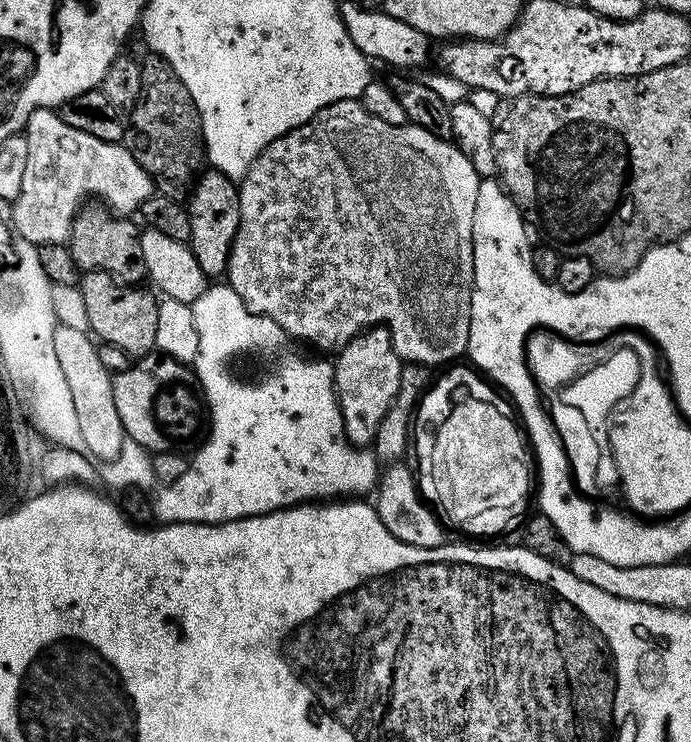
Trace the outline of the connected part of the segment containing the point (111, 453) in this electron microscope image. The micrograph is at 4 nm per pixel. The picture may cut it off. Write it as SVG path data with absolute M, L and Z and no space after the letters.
M59 323L53 332L55 357L66 378L66 385L70 386L70 395L74 398L74 414L78 417L78 430L82 430L84 447L97 461L115 460L126 437L122 418L118 418L118 410L114 406L113 373L102 366L98 359L97 341L88 332Z

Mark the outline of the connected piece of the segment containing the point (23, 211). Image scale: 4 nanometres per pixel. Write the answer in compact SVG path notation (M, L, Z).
M39 108L26 125L26 170L20 197L11 201L16 236L34 245L62 244L71 237L72 221L87 196L101 196L113 213L132 214L154 196L154 181L123 143L111 144L62 122L59 111Z

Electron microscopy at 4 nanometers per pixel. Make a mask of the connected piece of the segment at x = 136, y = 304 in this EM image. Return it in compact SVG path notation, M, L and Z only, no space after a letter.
M84 272L78 285L85 302L90 332L105 344L118 346L133 358L148 355L156 348L158 300L140 286L125 286L105 272Z

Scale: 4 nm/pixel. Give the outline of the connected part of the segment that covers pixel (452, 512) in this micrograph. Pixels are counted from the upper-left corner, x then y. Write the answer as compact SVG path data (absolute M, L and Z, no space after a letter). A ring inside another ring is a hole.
M448 372L440 381L433 383L421 395L414 413L414 446L420 464L428 468L432 479L432 492L440 503L439 511L444 511L443 519L449 525L461 528L472 536L496 536L504 532L508 524L516 520L512 511L520 508L528 500L528 487L533 487L534 476L528 473L530 448L525 433L515 419L511 420L502 409L488 400L472 393L468 384L460 381L456 372Z

